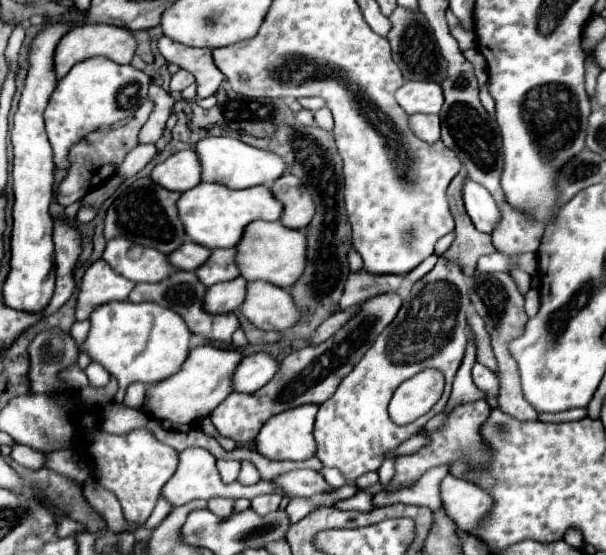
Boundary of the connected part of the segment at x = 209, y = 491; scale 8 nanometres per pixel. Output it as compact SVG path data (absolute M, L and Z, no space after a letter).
M186 448L184 452L180 452L178 468L176 468L174 476L162 488L162 496L172 506L182 506L194 498L210 500L214 496L224 496L224 498L248 498L248 500L252 500L258 494L276 494L276 492L278 492L278 488L266 480L262 480L254 486L224 486L220 480L220 474L216 470L216 458L210 452L206 452L204 448Z

